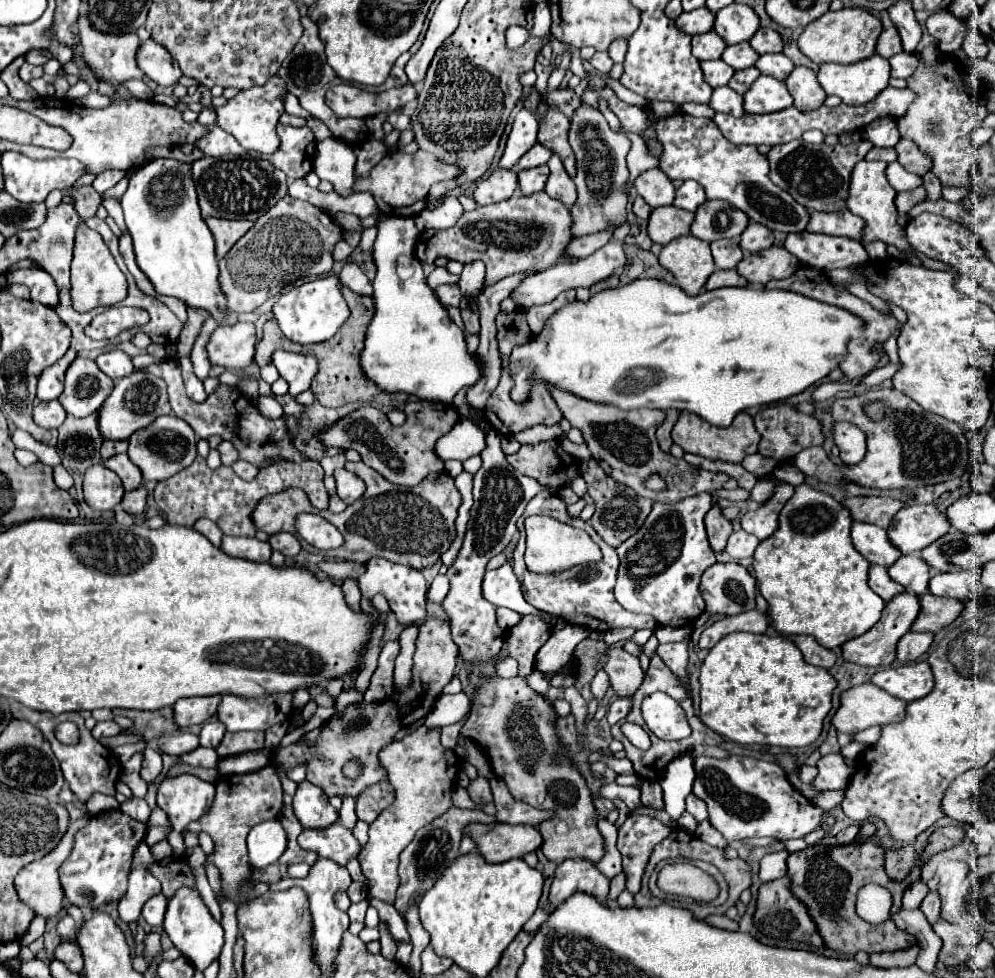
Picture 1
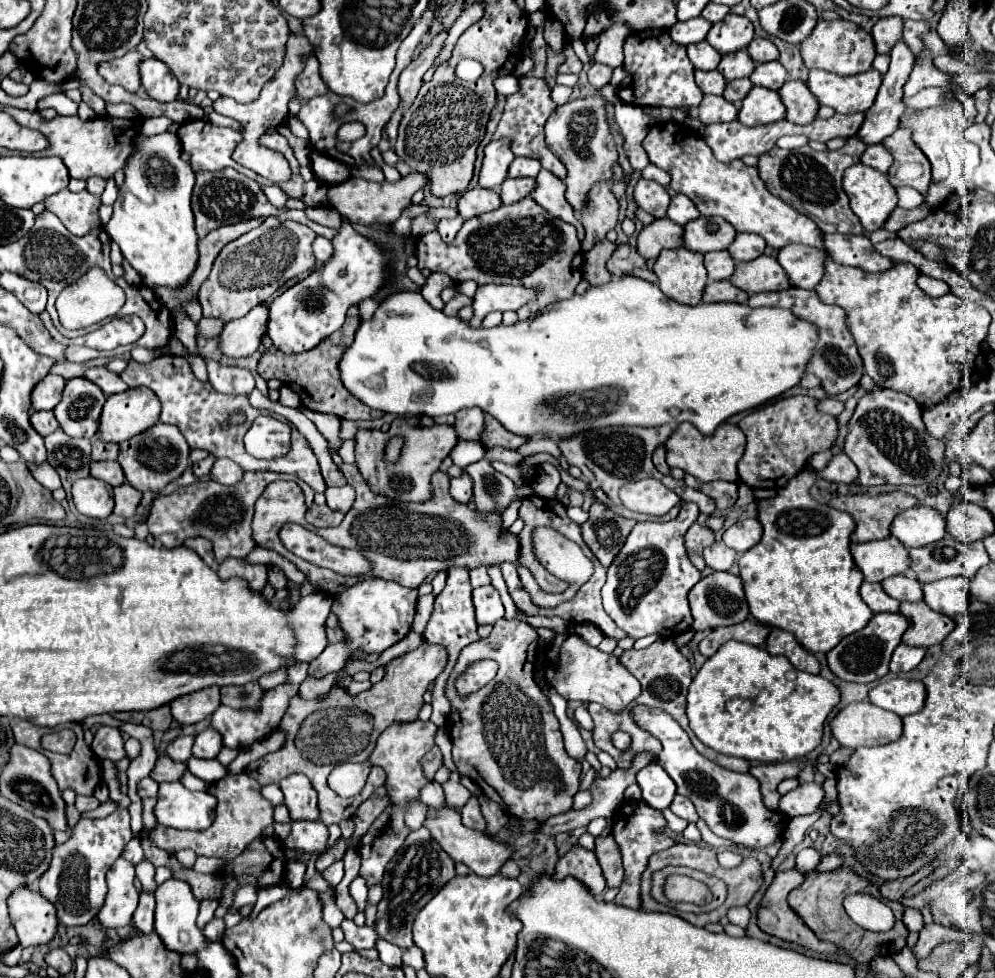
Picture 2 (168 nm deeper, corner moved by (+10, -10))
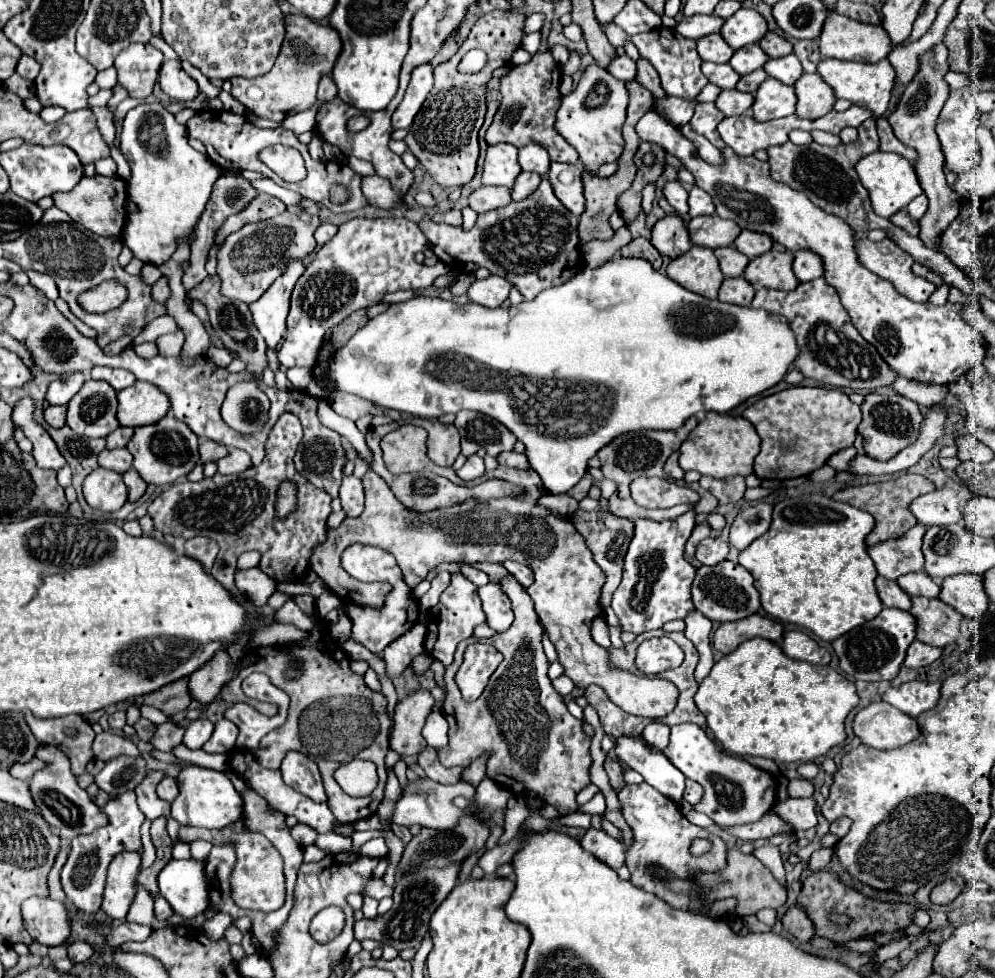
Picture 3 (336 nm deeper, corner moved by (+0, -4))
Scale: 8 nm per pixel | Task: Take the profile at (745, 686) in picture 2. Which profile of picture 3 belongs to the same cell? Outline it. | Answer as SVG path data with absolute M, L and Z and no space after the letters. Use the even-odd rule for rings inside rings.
M750 638L712 666L710 674L700 682L694 700L706 716L708 728L728 752L762 756L774 762L810 762L846 738L844 720L856 708L858 694L856 686L830 666L792 660L774 642Z

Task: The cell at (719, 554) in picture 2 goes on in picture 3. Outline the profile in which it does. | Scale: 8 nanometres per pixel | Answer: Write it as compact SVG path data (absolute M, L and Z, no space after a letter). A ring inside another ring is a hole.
M704 538L700 544L698 544L698 550L696 550L696 558L706 564L706 566L716 566L718 562L726 560L728 556L728 544L722 540L722 538Z

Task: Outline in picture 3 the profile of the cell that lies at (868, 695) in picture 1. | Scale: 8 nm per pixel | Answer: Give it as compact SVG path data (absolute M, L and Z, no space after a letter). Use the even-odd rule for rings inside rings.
M884 700L872 702L862 708L854 716L852 730L864 744L878 750L898 748L920 736L916 720L886 704Z

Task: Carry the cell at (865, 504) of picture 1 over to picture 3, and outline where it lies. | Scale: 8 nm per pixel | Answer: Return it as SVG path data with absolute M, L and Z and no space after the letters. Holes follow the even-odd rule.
M904 474L904 476L896 478L896 480L888 480L888 482L880 482L880 484L850 486L850 488L844 488L844 490L836 492L832 498L840 500L840 502L848 502L852 506L858 506L860 510L866 510L866 512L870 512L874 516L876 526L874 526L874 530L866 538L866 544L872 546L872 544L878 544L878 542L884 542L884 540L890 540L890 538L898 538L904 532L908 532L916 524L916 520L912 518L912 512L908 508L910 502L916 496L928 494L932 490L934 490L934 484L930 480L926 480L924 476Z

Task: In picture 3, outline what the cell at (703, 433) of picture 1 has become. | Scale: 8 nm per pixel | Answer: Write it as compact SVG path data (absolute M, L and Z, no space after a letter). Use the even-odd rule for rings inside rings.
M706 412L706 418L688 434L688 440L680 446L680 468L696 470L712 478L730 478L730 476L748 476L752 474L752 462L760 452L760 438L754 426L742 416L714 414Z

